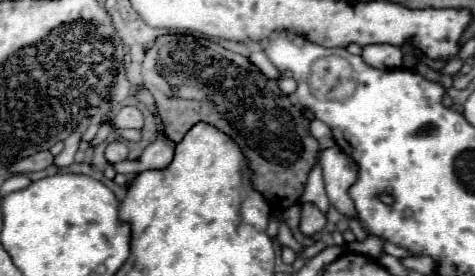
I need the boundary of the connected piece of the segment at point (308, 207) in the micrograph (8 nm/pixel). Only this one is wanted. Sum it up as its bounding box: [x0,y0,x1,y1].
[300,203,326,237]

